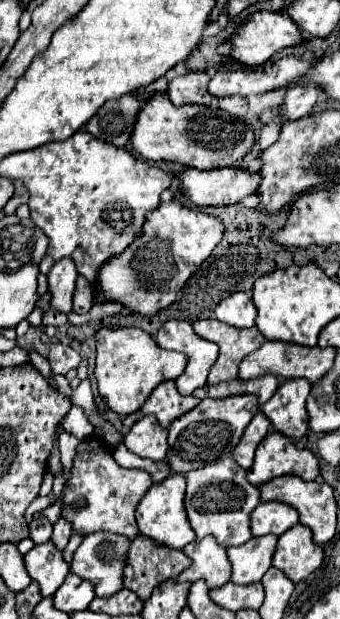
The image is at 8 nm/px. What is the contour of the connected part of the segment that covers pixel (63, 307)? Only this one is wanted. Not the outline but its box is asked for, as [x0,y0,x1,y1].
[48,258,78,314]

